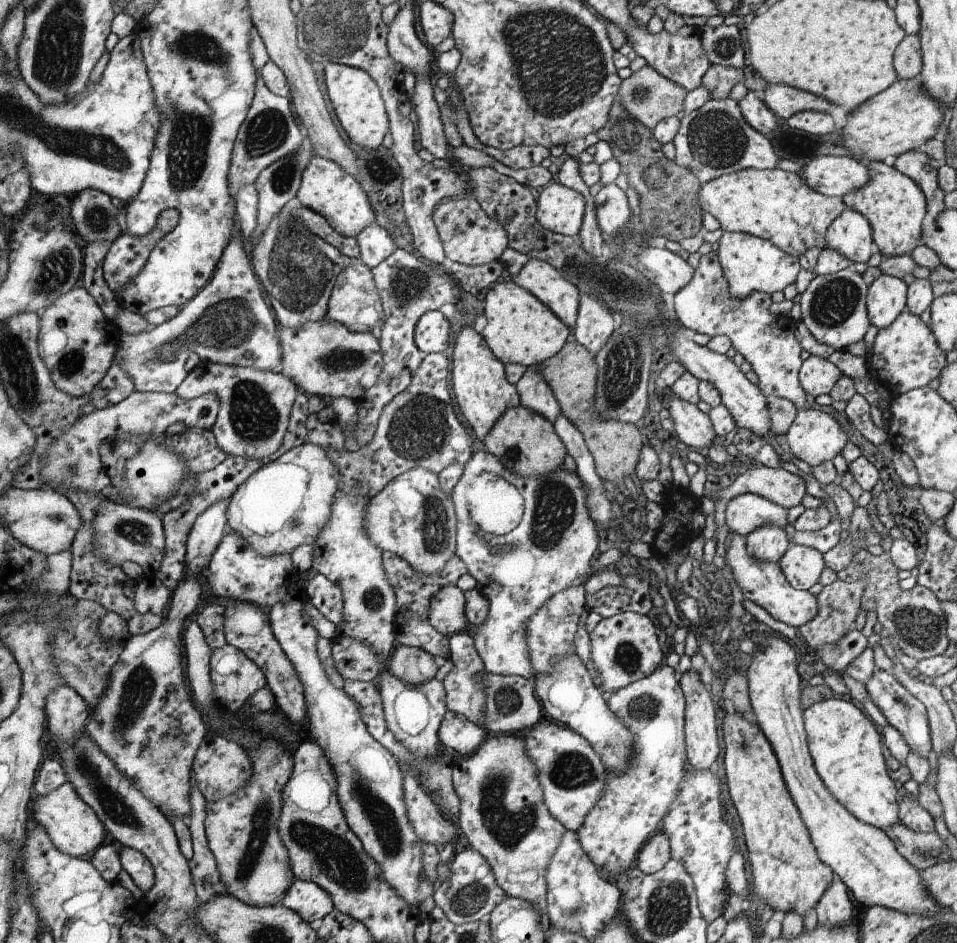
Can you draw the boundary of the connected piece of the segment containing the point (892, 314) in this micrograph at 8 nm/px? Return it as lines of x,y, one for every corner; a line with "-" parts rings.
881,275
868,288
866,300
869,322
878,330
888,328
907,310
908,288
902,279

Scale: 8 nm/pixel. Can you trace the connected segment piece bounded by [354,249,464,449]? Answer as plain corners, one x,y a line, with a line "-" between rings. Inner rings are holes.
397,249
384,262
373,267
371,272
385,314
384,325
377,333
380,347
383,348
384,368
376,385
366,390
363,398
355,401
356,405
361,407
361,419
359,419
354,436
360,449
374,438
382,408
388,405
388,402
392,402
394,396
398,396
412,384
416,370
420,368
422,360
427,356
418,349
414,341
418,320
427,311
439,310
445,304
456,304
464,288
449,269
444,267
443,262
436,265
427,261
422,262
414,254
401,249

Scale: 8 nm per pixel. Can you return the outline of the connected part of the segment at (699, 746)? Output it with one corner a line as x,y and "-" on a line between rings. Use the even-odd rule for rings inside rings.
690,670
682,676
680,686
683,687
683,694
687,695
686,710
686,742
687,742
687,760
691,767
696,770
710,770
710,767
720,754
720,742
718,742
718,728
716,728
716,706
710,698
710,692
706,686
700,682
698,674

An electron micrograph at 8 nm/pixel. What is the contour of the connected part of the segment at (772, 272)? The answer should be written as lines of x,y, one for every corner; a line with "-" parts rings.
724,231
719,242
719,263
732,298
736,300
744,300
753,293
766,293
771,296
774,292
783,291
786,286
796,281
800,272
799,260
782,252
768,240
749,233

